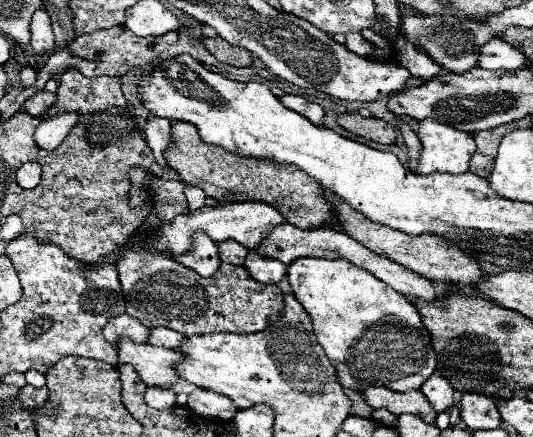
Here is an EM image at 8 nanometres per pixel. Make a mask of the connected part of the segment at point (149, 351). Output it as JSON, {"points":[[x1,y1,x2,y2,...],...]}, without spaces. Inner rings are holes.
{"points":[[116,340,118,364,130,364,146,386,172,386,180,380,174,366,182,360,176,350,136,344,132,340]]}

